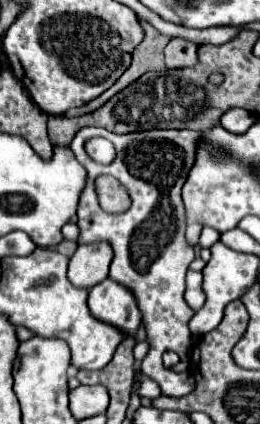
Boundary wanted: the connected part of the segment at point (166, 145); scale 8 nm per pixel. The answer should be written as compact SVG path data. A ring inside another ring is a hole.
M84 127L76 133L72 141L72 151L76 159L88 171L86 191L82 193L78 205L78 243L106 241L114 249L114 261L110 265L110 277L134 291L150 341L150 353L142 361L142 373L156 381L164 395L184 397L194 391L196 383L192 375L178 375L162 365L162 353L175 351L180 358L190 358L190 319L194 311L184 299L186 291L186 271L194 261L194 245L186 241L186 209L182 203L182 185L194 165L196 149L202 133L198 131L178 131L178 129L152 129L134 133L112 133L102 127ZM92 137L104 137L112 141L116 157L108 165L100 165L90 159L84 151L84 143ZM114 175L122 185L128 187L132 197L132 207L126 213L114 215L102 211L96 197L96 177Z

